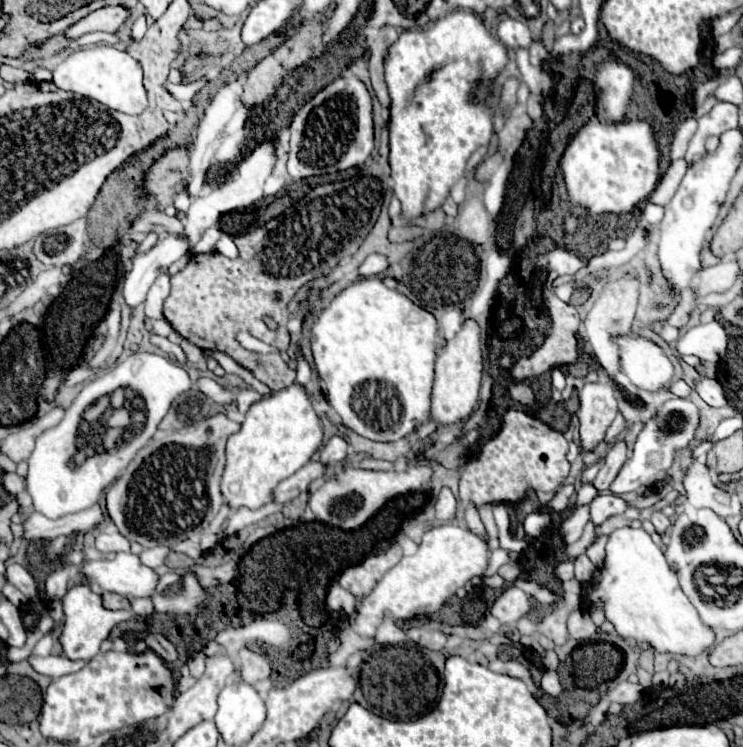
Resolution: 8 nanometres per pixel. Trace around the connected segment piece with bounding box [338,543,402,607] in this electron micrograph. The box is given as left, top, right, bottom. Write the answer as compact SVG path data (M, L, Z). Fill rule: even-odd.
M394 543L388 551L378 555L368 555L362 563L350 565L342 571L338 577L340 587L348 589L356 597L356 607L360 601L376 587L376 583L384 577L386 571L390 571L398 561L402 559L402 549L398 543Z

